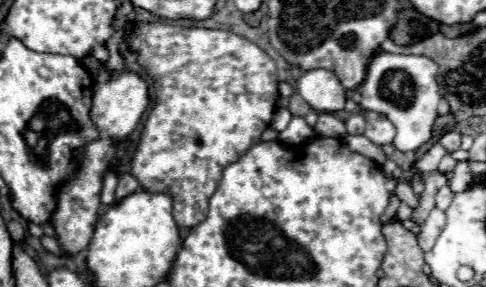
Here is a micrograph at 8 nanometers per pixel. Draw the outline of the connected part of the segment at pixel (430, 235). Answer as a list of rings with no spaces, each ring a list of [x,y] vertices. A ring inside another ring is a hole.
[[[432,209],[432,213],[428,215],[426,223],[422,225],[422,231],[420,231],[420,237],[418,237],[422,251],[430,251],[432,249],[432,243],[436,241],[436,237],[440,235],[440,231],[444,229],[444,223],[446,223],[444,211]]]

